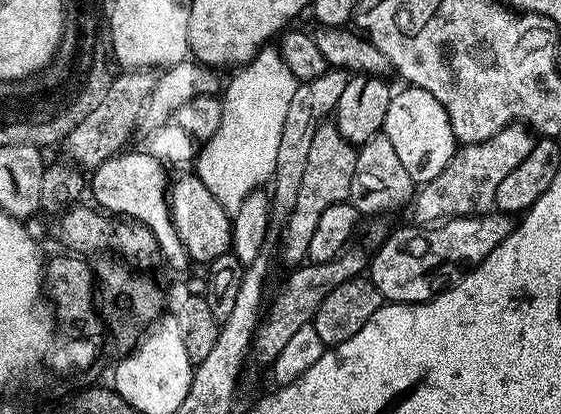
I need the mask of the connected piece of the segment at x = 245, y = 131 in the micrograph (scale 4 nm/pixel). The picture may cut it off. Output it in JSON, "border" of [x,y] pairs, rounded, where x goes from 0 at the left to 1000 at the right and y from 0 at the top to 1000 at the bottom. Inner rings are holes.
{"border":[[[474,109],[463,128],[435,162],[414,174],[415,193],[403,198],[392,232],[396,290],[380,329],[364,338],[348,382],[348,420],[362,447],[381,469],[385,486],[405,512],[417,514],[433,490],[435,478],[458,454],[471,454],[490,418],[490,379],[497,372],[497,329],[504,324],[504,292],[512,285],[512,261],[519,254],[519,234],[526,234],[526,215],[533,193],[512,167],[512,147],[504,147],[501,126],[492,111]]]}

